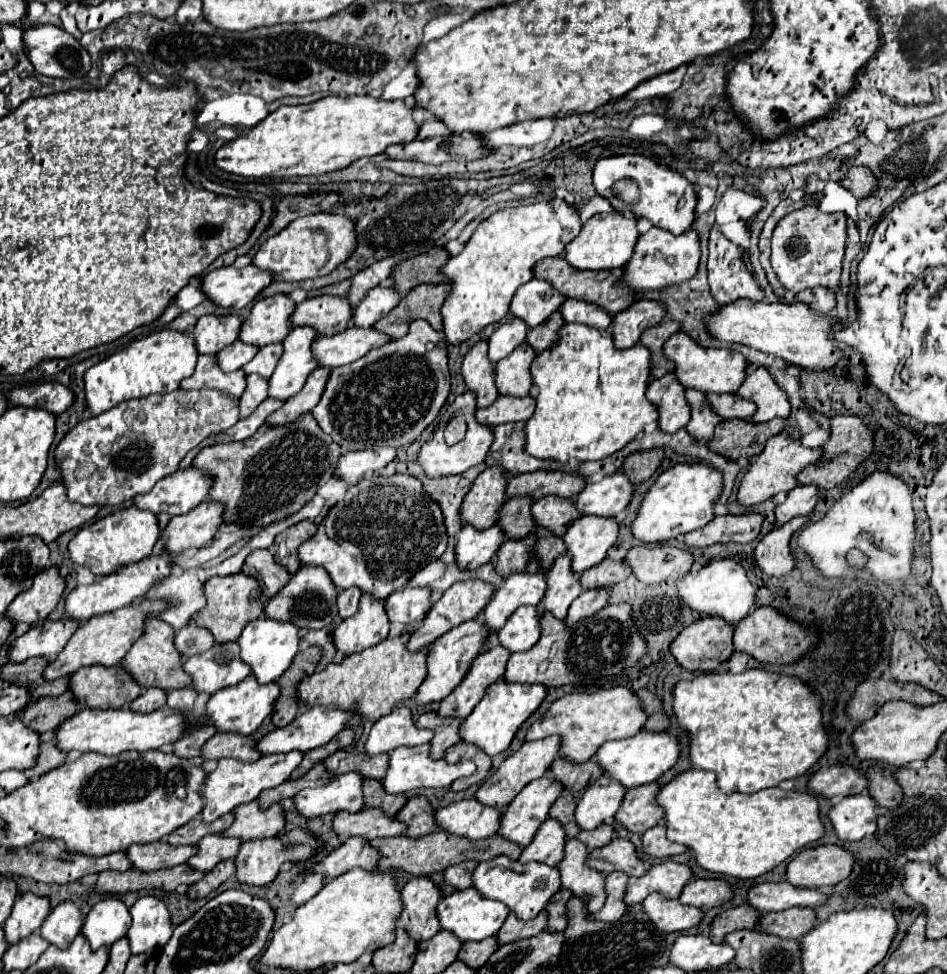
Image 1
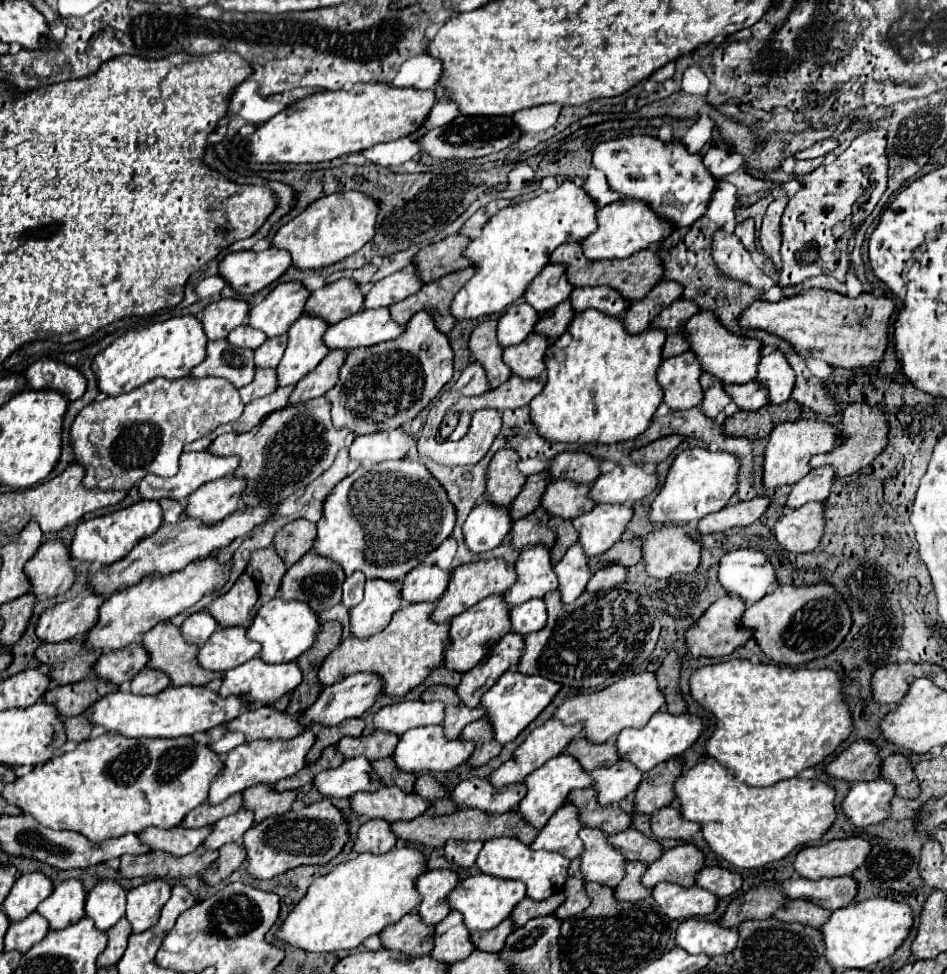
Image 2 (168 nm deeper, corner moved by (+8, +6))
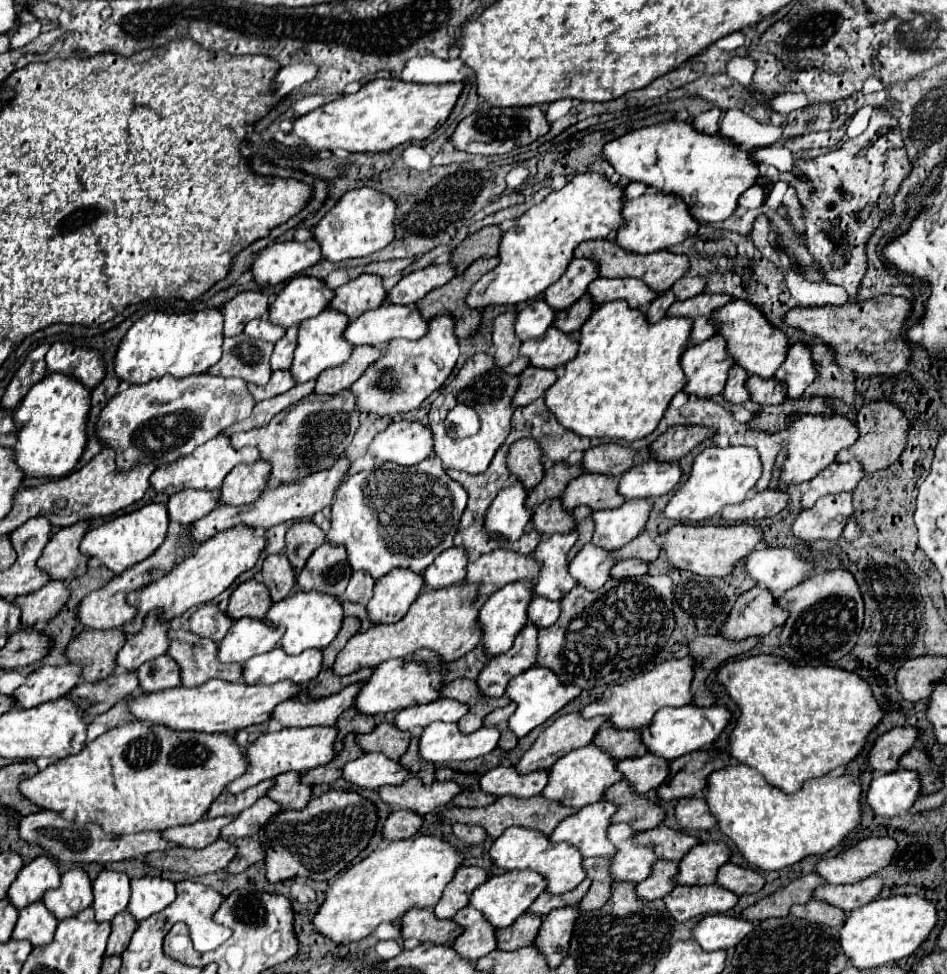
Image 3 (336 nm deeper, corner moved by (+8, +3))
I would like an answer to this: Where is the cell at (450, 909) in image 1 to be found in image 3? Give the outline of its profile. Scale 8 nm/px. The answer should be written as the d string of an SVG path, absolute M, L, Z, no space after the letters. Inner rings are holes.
M530 870L506 872L500 876L488 878L488 882L484 882L480 888L476 888L470 896L470 906L484 912L484 916L496 928L506 928L506 926L514 924L516 918L522 916L530 908L530 904L536 900L538 894L542 894L542 890L546 890L546 878L540 872L530 872Z

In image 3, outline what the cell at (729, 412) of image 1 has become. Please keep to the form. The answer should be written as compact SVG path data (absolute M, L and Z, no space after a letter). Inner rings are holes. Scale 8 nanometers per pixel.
M750 376L746 382L746 388L752 392L752 400L762 406L780 404L786 398L786 386L782 386L782 382L774 378Z

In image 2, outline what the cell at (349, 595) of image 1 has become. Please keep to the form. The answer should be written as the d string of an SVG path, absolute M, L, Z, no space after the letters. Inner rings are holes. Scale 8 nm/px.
M356 571L350 577L346 577L346 581L342 585L342 605L344 607L350 609L350 607L354 607L354 605L358 605L362 601L364 581L366 581L366 577L360 571Z

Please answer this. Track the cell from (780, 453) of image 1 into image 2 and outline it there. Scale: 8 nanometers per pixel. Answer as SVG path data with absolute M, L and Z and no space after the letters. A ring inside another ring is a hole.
M792 421L792 423L780 423L768 437L766 441L766 451L764 451L764 463L762 463L762 485L766 489L776 489L780 485L794 485L798 483L808 471L808 463L812 455L818 453L828 453L834 443L836 443L838 429L828 423L820 421Z

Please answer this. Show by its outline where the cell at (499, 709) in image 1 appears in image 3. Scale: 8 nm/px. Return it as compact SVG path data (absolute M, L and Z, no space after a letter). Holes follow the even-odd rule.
M534 666L534 668L522 672L520 676L510 680L510 686L506 690L506 696L518 704L516 712L510 716L510 730L514 730L514 734L518 738L526 736L530 730L544 724L552 714L556 714L560 708L564 708L568 702L578 698L580 692L582 692L582 688L578 688L574 684L562 684L562 680L558 680L558 676L554 672L550 672L548 668Z

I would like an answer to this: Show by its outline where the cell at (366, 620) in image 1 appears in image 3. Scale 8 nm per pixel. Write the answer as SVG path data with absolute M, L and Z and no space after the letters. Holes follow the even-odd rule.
M394 568L394 572L376 580L374 596L366 606L372 624L398 622L418 598L422 588L422 574L410 572L410 568Z

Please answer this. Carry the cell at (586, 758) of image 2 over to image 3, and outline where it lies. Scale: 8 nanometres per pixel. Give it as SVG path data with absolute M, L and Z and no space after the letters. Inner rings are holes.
M602 726L598 736L594 738L594 744L602 746L616 760L626 760L646 754L646 744L642 744L640 730L620 730L614 726Z

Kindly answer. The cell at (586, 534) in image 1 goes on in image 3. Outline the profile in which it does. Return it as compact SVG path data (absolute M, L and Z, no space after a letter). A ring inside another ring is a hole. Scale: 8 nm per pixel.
M638 498L626 500L620 508L594 512L596 530L592 544L602 546L606 550L622 548L644 530L650 510L652 502L648 498Z

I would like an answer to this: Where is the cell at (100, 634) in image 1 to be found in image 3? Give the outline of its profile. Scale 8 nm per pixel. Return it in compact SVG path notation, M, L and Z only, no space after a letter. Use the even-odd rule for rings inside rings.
M230 528L230 532L222 532L214 536L214 540L206 540L198 548L196 554L186 558L182 564L178 564L172 572L168 572L164 578L156 580L154 584L148 584L146 588L132 592L128 596L130 604L138 608L138 616L134 618L134 624L126 624L124 630L128 636L140 632L144 616L150 610L160 610L160 616L164 620L172 620L174 616L184 614L188 608L204 604L220 596L242 572L252 570L266 548L266 538L260 532L254 532L254 528Z

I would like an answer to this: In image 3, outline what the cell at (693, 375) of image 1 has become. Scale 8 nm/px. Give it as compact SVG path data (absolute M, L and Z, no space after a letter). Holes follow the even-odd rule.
M734 300L726 304L724 308L716 310L714 316L718 316L720 334L728 340L730 356L734 356L734 362L742 368L746 368L748 374L758 374L762 378L772 378L774 372L780 368L782 360L786 360L786 348L790 348L788 336L774 328L754 304L746 304L746 300Z

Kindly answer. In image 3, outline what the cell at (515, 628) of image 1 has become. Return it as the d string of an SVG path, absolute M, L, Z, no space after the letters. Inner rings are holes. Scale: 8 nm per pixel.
M536 596L532 602L530 602L530 608L528 608L528 618L538 624L538 628L548 628L552 626L560 616L560 602L554 602L554 600L546 600L542 596Z

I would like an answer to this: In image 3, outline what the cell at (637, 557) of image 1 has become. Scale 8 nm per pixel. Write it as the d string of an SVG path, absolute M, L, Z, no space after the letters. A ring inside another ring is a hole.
M678 524L666 532L662 550L668 554L668 560L674 568L690 570L700 576L728 576L734 566L742 562L762 540L762 530L752 524L734 524L734 526L686 526Z

